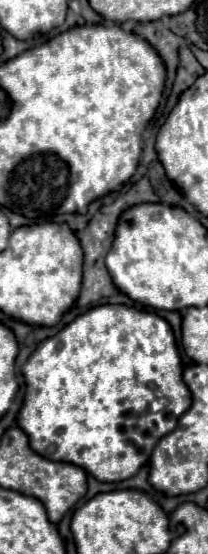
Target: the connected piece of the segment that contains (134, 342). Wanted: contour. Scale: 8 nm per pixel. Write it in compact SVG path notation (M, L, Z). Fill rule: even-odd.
M104 304L104 306L96 306L90 308L88 312L84 312L82 316L78 316L76 320L72 320L68 326L64 326L56 336L46 338L44 342L40 342L40 346L32 352L32 356L28 358L28 362L22 366L22 374L26 378L26 396L24 396L24 406L18 414L18 426L26 432L28 440L30 440L30 448L34 448L34 452L38 452L40 456L48 458L48 460L58 460L58 462L68 462L68 464L76 464L82 470L86 470L88 474L92 474L96 480L102 482L120 482L126 478L132 478L150 458L150 452L154 448L154 444L168 432L172 432L178 424L178 418L190 408L192 404L192 396L190 390L186 388L184 380L182 380L182 362L180 362L180 354L176 348L176 340L172 334L170 324L154 314L154 312L146 312L146 310L138 310L138 308L130 308L124 304ZM154 400L166 400L166 406L162 412L152 414L148 410L148 406Z

